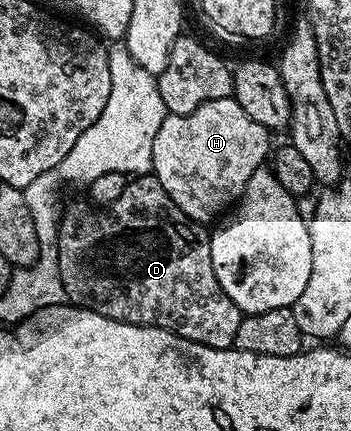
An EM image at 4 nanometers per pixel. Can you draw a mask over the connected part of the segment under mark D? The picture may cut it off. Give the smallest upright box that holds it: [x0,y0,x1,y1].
[58,176,242,350]

